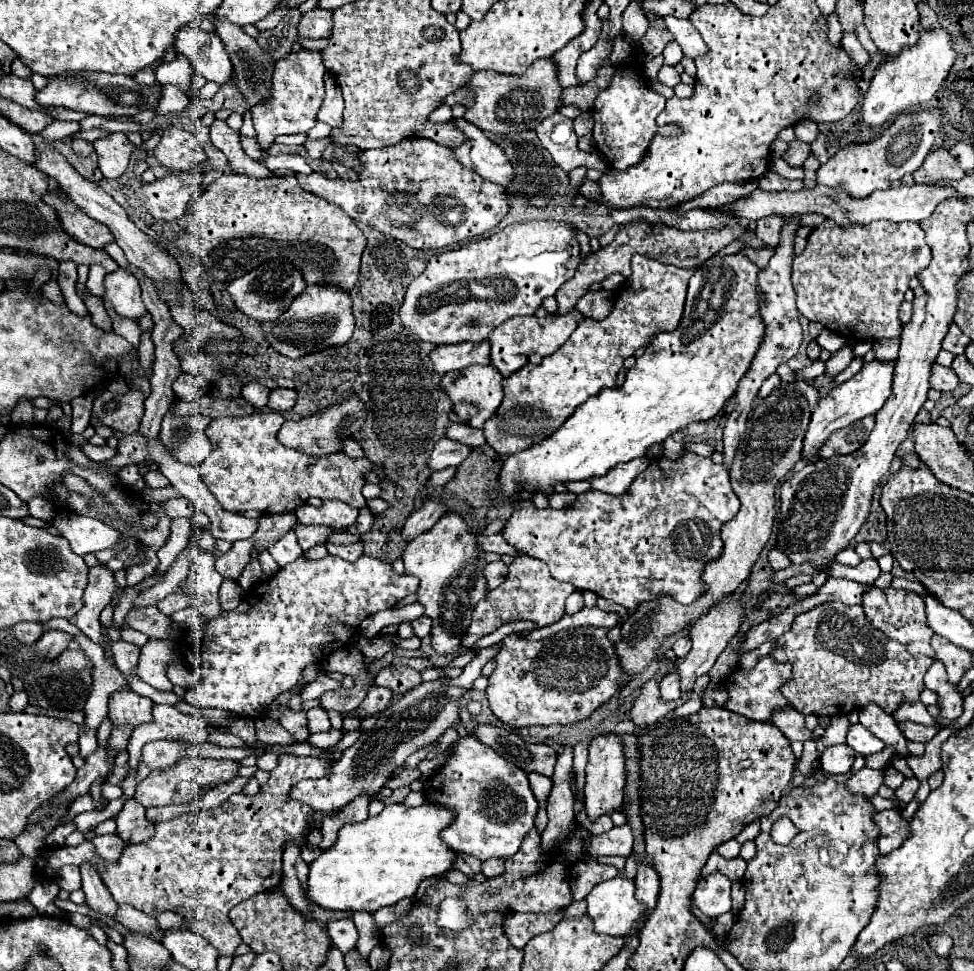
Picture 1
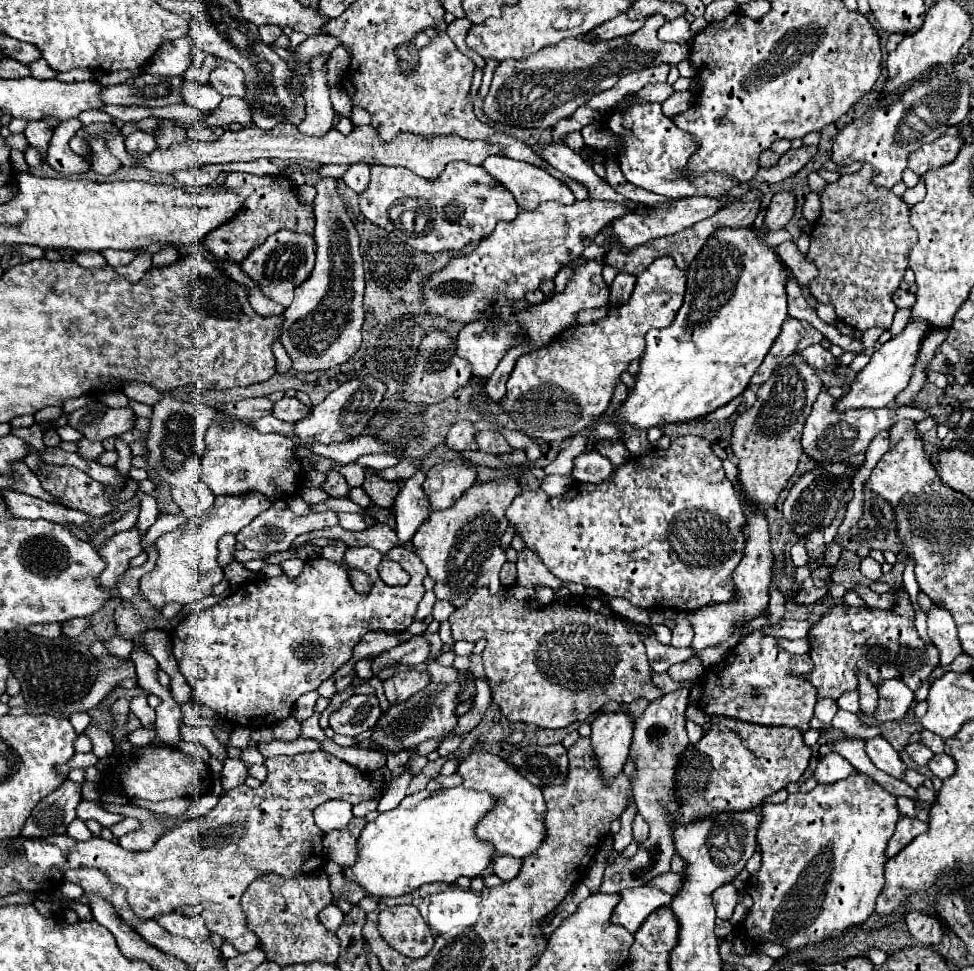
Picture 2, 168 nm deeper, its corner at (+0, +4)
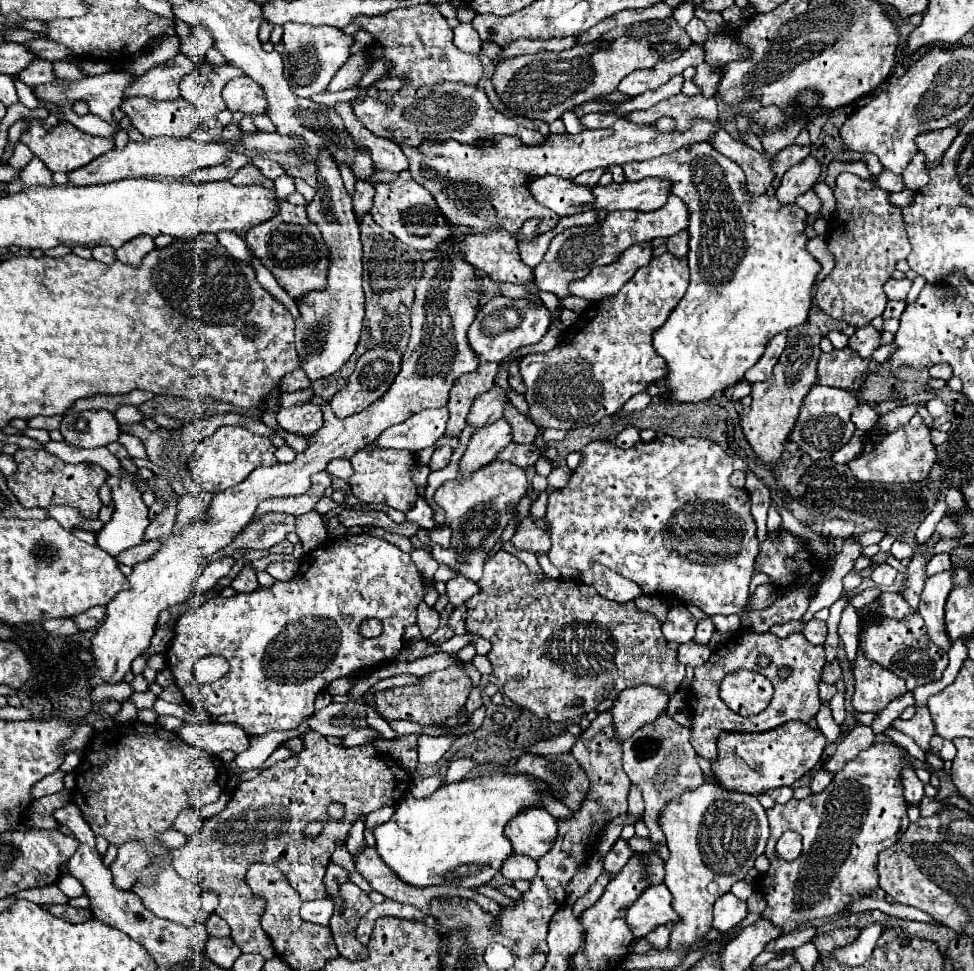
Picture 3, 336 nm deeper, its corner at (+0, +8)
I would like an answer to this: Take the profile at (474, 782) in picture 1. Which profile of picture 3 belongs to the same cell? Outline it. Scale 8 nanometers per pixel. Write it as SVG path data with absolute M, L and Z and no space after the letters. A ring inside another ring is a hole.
M544 807L522 809L506 823L506 837L514 845L514 853L538 859L552 847L556 829L556 819Z

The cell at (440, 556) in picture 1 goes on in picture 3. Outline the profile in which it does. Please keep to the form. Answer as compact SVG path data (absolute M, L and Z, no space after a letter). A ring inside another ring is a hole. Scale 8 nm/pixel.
M492 461L484 465L478 473L474 473L472 479L468 481L446 481L436 493L434 501L436 505L446 513L446 521L440 527L450 525L452 539L450 539L450 549L442 549L442 545L434 545L430 541L430 531L420 529L416 537L430 547L432 557L440 563L446 565L458 575L464 575L470 581L478 581L482 577L482 565L490 551L494 549L496 541L500 539L502 531L506 529L508 521L512 519L512 509L518 507L518 503L528 495L528 479L526 471L518 469L514 463L504 463L504 461Z

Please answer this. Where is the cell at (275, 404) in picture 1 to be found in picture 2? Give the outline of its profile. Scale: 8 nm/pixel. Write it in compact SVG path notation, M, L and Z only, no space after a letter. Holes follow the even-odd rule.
M284 397L284 399L276 401L272 415L280 421L286 421L286 423L294 425L294 423L302 421L304 417L308 417L310 409L302 401L298 401L296 397Z

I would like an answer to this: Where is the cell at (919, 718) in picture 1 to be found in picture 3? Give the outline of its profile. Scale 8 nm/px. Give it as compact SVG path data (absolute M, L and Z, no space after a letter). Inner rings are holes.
M860 651L854 661L854 679L856 679L856 691L852 697L852 705L860 713L880 713L890 701L894 701L896 697L902 697L906 693L906 683L898 675L894 675L888 669L876 665L874 661L866 659Z

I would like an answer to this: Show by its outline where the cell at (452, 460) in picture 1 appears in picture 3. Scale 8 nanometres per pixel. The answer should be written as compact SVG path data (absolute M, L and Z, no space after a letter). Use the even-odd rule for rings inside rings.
M492 387L490 391L482 393L472 403L472 409L466 417L466 425L474 427L476 431L482 429L482 425L492 425L494 421L498 421L502 417L504 401L508 401L508 397L500 387Z

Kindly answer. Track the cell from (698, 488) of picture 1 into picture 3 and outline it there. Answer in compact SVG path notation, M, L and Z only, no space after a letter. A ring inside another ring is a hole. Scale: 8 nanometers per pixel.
M664 435L664 437L658 437L650 443L640 441L632 449L620 449L612 443L592 441L590 445L586 445L582 449L582 463L572 473L568 485L564 489L556 489L556 491L548 493L548 505L546 505L544 519L546 519L546 531L550 533L550 541L552 541L552 549L548 553L550 563L558 569L568 567L568 569L576 569L580 573L588 571L594 563L600 563L606 569L616 571L616 573L636 581L640 585L640 589L644 591L644 595L674 597L684 605L692 601L692 605L696 605L704 613L722 613L722 615L742 613L744 605L750 597L748 585L754 575L754 561L758 555L758 539L756 539L756 523L754 523L754 517L750 515L750 497L748 497L748 493L744 497L740 497L740 491L730 485L728 477L732 471L734 471L734 459L720 445L714 445L714 441L706 441L700 437L678 439L678 437Z

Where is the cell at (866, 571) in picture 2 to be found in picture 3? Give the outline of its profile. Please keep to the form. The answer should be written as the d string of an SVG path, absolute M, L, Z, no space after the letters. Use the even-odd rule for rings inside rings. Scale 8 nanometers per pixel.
M884 563L884 565L878 565L876 569L874 569L874 573L872 573L872 579L874 579L874 583L878 585L878 587L890 587L892 583L894 583L894 579L896 579L896 569L894 567L890 567L888 563Z

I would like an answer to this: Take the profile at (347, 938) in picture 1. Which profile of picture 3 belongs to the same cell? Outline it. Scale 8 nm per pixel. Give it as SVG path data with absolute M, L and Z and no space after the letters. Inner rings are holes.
M328 897L318 899L318 901L306 901L300 909L300 915L302 915L304 921L322 923L322 925L328 925L330 913L334 913L334 903Z

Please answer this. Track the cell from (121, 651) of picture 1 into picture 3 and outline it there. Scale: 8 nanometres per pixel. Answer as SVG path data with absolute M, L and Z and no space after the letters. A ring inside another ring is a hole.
M110 475L106 483L112 487L112 501L116 511L110 523L106 523L96 537L98 545L116 557L126 549L144 543L144 531L150 521L148 507L144 505L142 495L138 493L134 483L114 475ZM140 519L146 519L146 523L142 523Z

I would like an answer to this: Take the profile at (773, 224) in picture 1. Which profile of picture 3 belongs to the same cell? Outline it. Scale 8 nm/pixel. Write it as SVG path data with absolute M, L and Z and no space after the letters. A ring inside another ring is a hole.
M806 157L802 163L794 165L792 169L788 169L784 173L780 187L776 189L778 201L782 201L786 205L794 203L796 197L800 197L808 189L812 189L812 185L818 181L818 177L820 177L820 163L814 157Z

